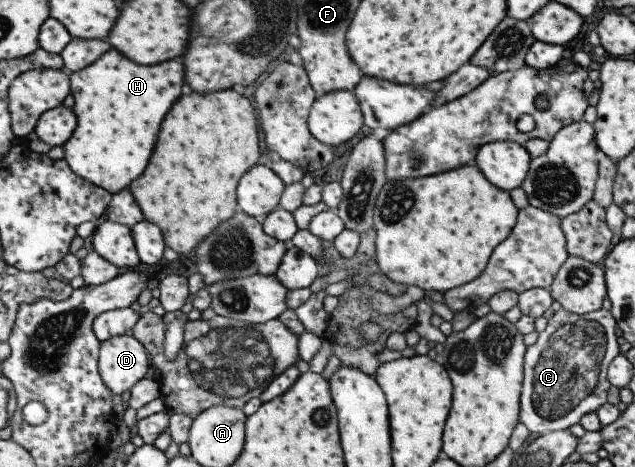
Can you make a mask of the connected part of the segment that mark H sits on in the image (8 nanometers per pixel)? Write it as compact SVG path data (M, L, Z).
M116 49L105 53L92 65L70 74L74 106L78 118L78 127L66 142L65 158L70 167L81 178L103 187L106 191L119 194L128 189L139 178L151 162L154 147L159 142L162 123L167 118L172 104L186 89L186 69L182 59L174 58L156 65L139 64Z

